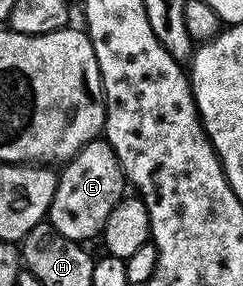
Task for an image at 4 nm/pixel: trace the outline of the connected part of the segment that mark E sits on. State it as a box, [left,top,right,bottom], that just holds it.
[48,137,127,243]

